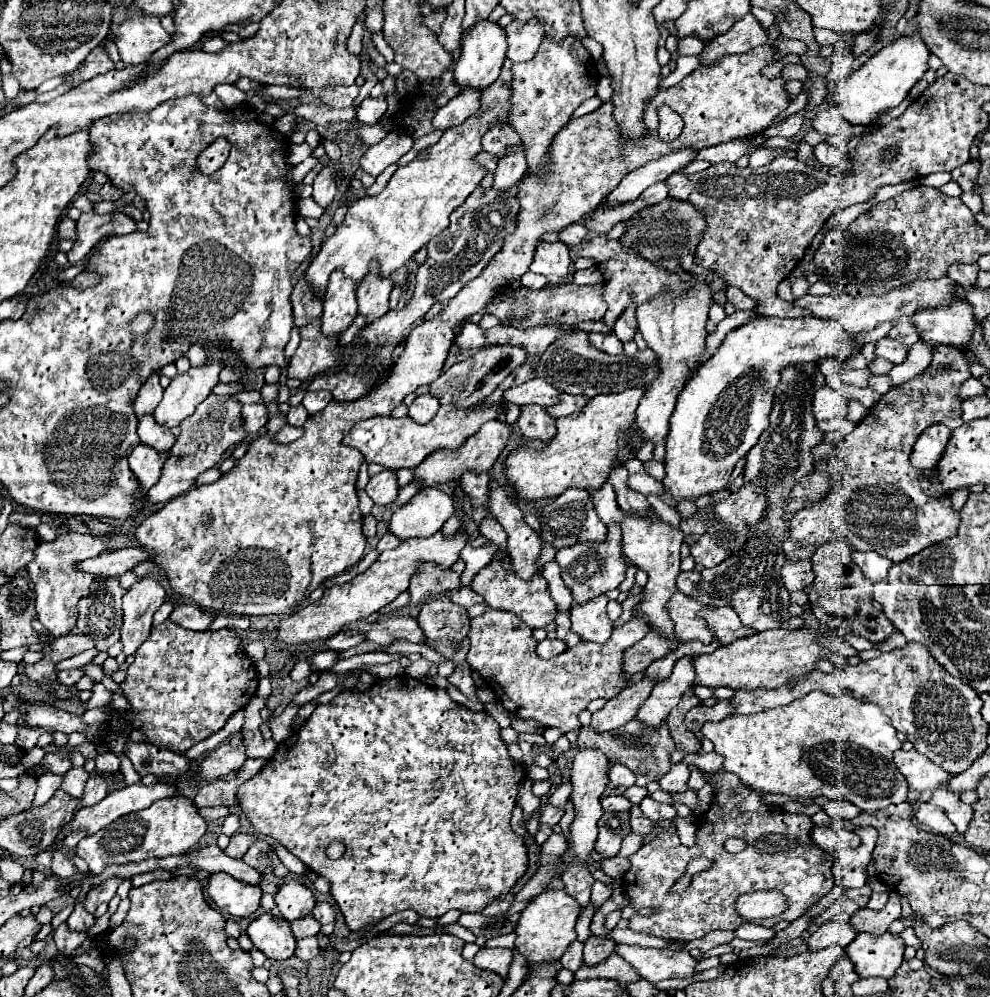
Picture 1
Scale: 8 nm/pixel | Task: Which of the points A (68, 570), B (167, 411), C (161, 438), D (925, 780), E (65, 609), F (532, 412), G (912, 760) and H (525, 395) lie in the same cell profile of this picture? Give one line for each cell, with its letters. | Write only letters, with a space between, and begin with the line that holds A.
A E
B
C
D G
F
H

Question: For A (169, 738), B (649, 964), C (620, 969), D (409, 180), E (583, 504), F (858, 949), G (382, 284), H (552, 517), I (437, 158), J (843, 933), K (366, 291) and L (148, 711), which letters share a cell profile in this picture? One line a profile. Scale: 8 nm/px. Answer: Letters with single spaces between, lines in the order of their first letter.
A L
B
C
D I
E H
F
G K
J

